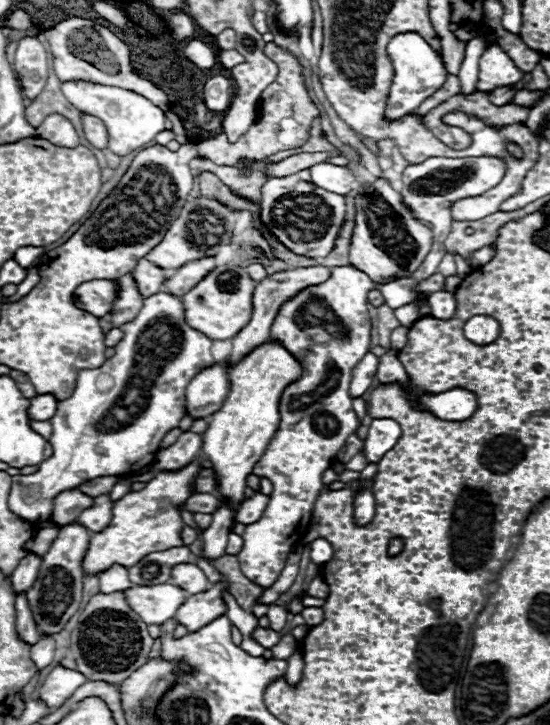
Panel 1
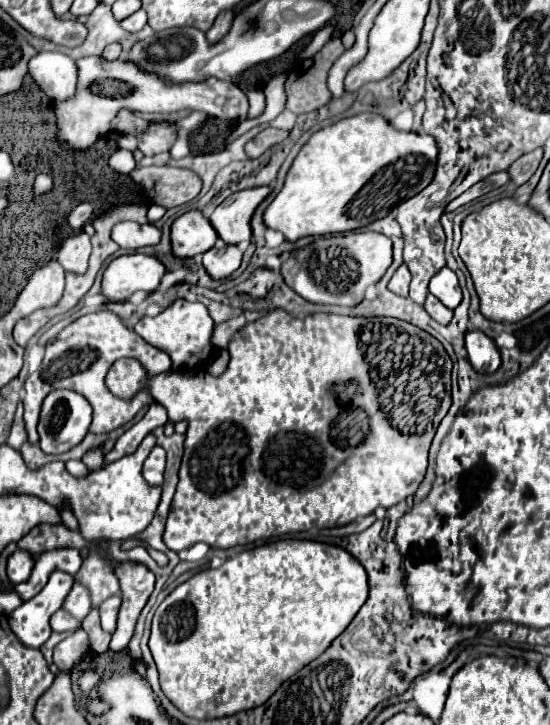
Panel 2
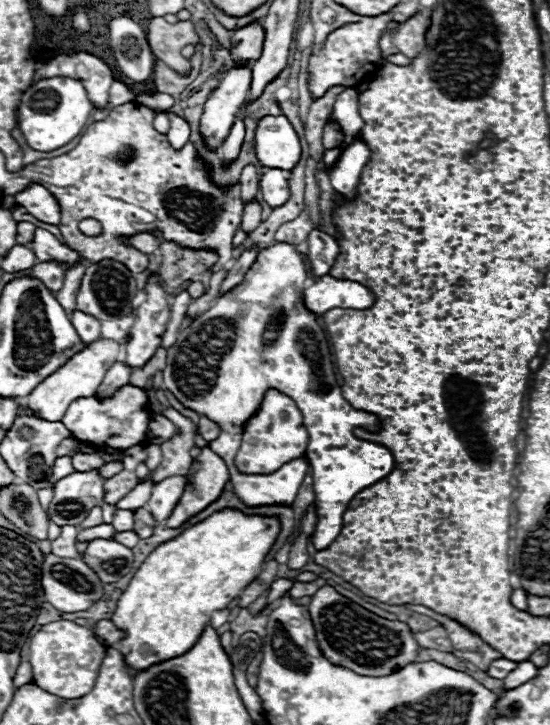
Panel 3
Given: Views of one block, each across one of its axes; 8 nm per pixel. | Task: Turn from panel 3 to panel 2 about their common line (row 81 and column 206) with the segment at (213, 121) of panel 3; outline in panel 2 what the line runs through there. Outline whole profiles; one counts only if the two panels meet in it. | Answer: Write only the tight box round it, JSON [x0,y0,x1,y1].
[170,210,218,258]

